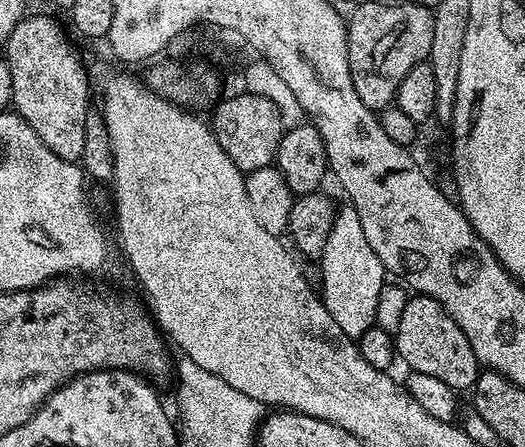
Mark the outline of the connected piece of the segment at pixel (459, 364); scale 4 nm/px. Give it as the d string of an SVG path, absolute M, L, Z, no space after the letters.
M411 296L404 307L404 315L400 315L400 327L393 334L397 356L407 365L410 373L432 375L455 391L473 390L480 366L472 351L472 343L468 343L468 335L456 327L448 311L444 311L436 299Z

